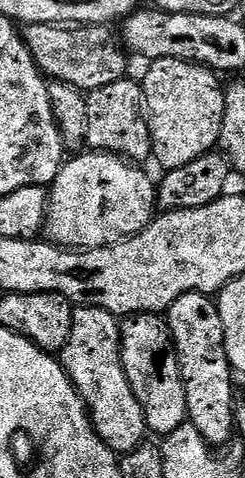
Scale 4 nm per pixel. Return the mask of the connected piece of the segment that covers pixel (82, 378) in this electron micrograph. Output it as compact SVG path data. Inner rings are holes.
M74 307L66 342L62 344L60 362L71 388L86 402L85 410L98 439L111 451L132 451L145 440L142 438L147 438L142 410L130 391L122 368L120 327L115 316L95 307Z

